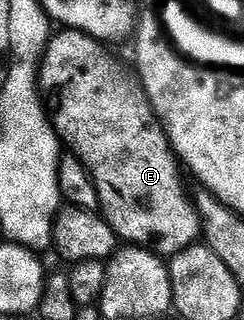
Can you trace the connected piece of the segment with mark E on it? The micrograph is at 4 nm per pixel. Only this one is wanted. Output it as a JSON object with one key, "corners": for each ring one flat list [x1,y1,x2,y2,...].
{"corners":[[69,29,61,30,60,33,53,34,44,49,38,64,38,87,45,96,56,95,56,112,53,110,50,115,52,126,61,144,88,171,97,189,99,214,103,215,116,236,125,244,143,247,161,257,171,257,193,246,202,235,200,217,189,195,187,197,184,193,184,185,176,169,177,156,152,104,147,98,127,91,116,80,107,53,92,36]]}

